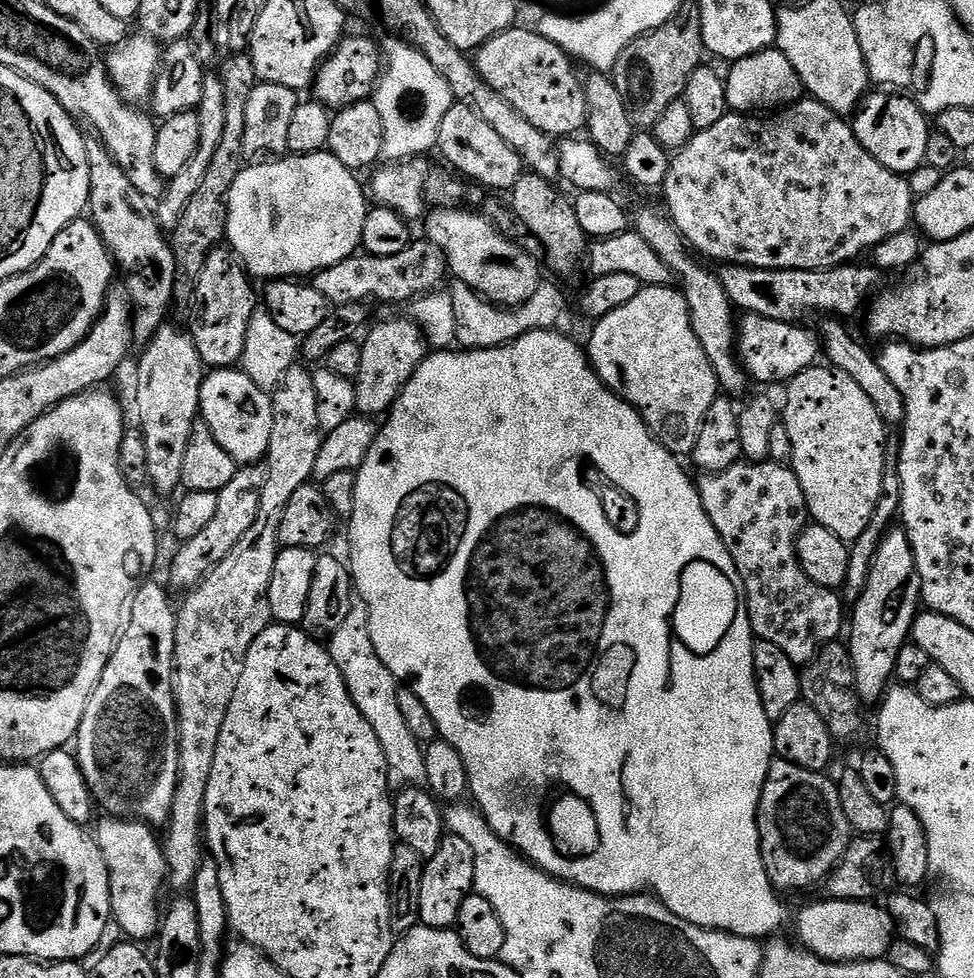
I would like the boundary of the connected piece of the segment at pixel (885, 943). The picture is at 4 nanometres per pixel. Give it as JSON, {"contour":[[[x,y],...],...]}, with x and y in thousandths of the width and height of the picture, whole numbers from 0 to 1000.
{"contour":[[[843,919],[843,924],[834,924],[821,933],[817,941],[820,964],[845,982],[870,984],[872,982],[906,982],[911,979],[918,960],[918,942],[902,923],[886,920]]]}

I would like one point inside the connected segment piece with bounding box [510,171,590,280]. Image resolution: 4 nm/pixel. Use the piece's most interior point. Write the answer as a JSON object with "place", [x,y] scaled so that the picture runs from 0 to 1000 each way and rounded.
{"place":[566,224]}

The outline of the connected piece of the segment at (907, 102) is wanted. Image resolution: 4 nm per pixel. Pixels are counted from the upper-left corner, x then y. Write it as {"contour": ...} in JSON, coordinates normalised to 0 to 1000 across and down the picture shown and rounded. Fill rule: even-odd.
{"contour":[[[919,92],[892,93],[879,111],[874,128],[881,145],[885,145],[885,149],[894,160],[901,162],[910,174],[931,181],[932,176],[950,171],[955,123],[935,97]]]}

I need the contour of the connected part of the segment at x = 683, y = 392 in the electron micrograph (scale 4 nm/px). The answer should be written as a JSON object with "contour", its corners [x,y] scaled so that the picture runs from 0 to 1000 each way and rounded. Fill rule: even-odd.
{"contour":[[[690,292],[658,293],[657,300],[649,308],[643,309],[643,313],[622,321],[607,334],[608,345],[602,351],[602,359],[614,387],[630,404],[638,405],[649,417],[657,420],[663,436],[685,462],[695,468],[709,467],[713,452],[717,452],[717,440],[725,427],[725,419],[729,419],[729,411],[736,407],[737,394],[733,374],[729,374],[729,366],[725,366],[721,350],[713,346],[701,299]]]}

